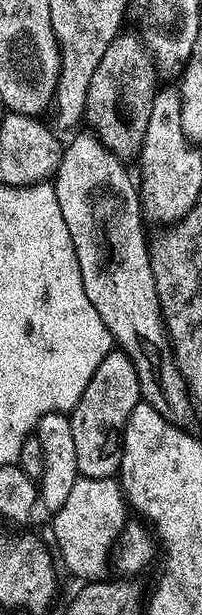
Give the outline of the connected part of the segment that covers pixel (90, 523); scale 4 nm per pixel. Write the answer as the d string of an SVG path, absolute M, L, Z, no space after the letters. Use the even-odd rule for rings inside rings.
M80 477L78 481L73 483L73 487L69 490L69 496L65 499L65 503L61 508L53 514L53 521L55 521L55 541L59 544L58 556L61 558L63 556L63 561L67 564L67 569L75 577L87 577L83 579L99 579L104 576L103 573L107 569L107 560L112 560L113 550L116 548L119 534L123 531L123 526L128 520L129 514L127 514L127 509L129 510L128 502L125 500L125 494L121 488L120 482L118 480L112 479L110 477L102 477L101 479L93 479L92 477Z

